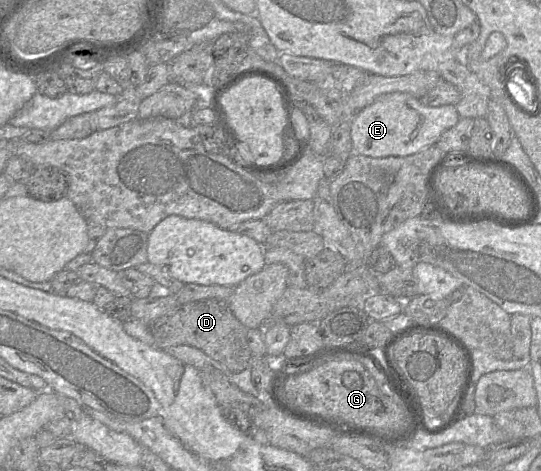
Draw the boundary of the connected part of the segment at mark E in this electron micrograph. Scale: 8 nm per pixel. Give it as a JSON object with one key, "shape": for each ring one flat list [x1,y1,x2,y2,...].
{"shape":[[408,93,384,94,349,118,352,150,373,158,412,155,435,145,440,136,455,126,459,119,455,105,430,107]]}

